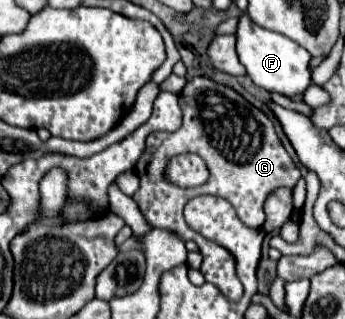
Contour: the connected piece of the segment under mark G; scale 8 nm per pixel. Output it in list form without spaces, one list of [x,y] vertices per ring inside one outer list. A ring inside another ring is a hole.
[[[193,77],[179,93],[179,103],[183,109],[181,129],[173,133],[153,133],[147,137],[147,149],[135,165],[141,187],[133,195],[133,199],[137,201],[151,227],[175,231],[183,241],[195,241],[203,255],[201,273],[205,275],[205,281],[217,285],[225,297],[239,299],[243,295],[243,285],[235,273],[235,257],[227,249],[193,231],[183,219],[183,207],[191,197],[219,195],[235,207],[239,219],[247,227],[259,229],[265,221],[263,203],[267,195],[275,187],[295,187],[295,183],[301,179],[301,173],[281,145],[271,119],[263,111],[247,103],[237,91],[207,77]],[[181,153],[197,153],[205,161],[209,169],[207,183],[193,189],[171,187],[165,177],[165,169],[169,159]]]

